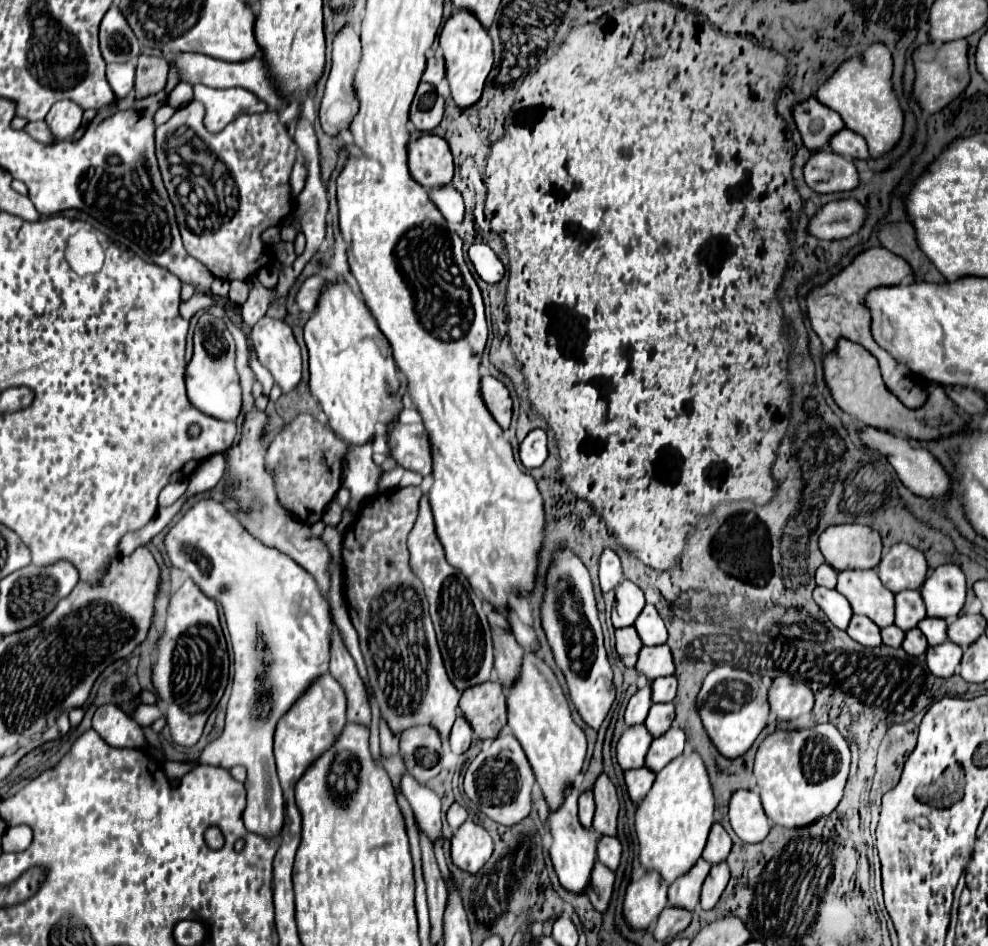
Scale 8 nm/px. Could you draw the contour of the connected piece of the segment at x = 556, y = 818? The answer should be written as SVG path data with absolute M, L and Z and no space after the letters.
M575 784L567 786L567 790L563 792L563 804L559 806L559 810L551 810L547 816L547 830L553 838L549 856L561 886L571 892L583 892L583 886L587 886L587 878L591 876L591 866L597 856L595 854L597 836L591 830L585 830L577 820L577 798L579 798L579 790L575 788Z

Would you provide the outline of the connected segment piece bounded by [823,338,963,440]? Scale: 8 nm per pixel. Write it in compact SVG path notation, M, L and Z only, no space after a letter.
M839 338L835 350L823 352L823 378L837 406L865 426L895 430L905 438L915 438L915 440L931 440L943 434L953 434L959 432L963 426L951 400L945 396L943 386L929 384L927 402L921 408L907 408L881 380L875 356L847 338Z

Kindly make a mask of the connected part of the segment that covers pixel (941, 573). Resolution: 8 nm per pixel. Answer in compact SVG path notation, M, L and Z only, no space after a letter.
M955 564L939 566L925 578L919 592L925 602L927 616L951 620L959 614L965 602L965 576Z

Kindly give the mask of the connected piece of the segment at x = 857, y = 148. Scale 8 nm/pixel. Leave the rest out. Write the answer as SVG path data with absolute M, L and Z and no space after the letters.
M843 128L839 132L835 132L831 138L829 138L829 148L837 154L841 154L843 158L869 158L869 152L867 152L867 144L865 144L865 138L855 134L853 130L849 128Z

